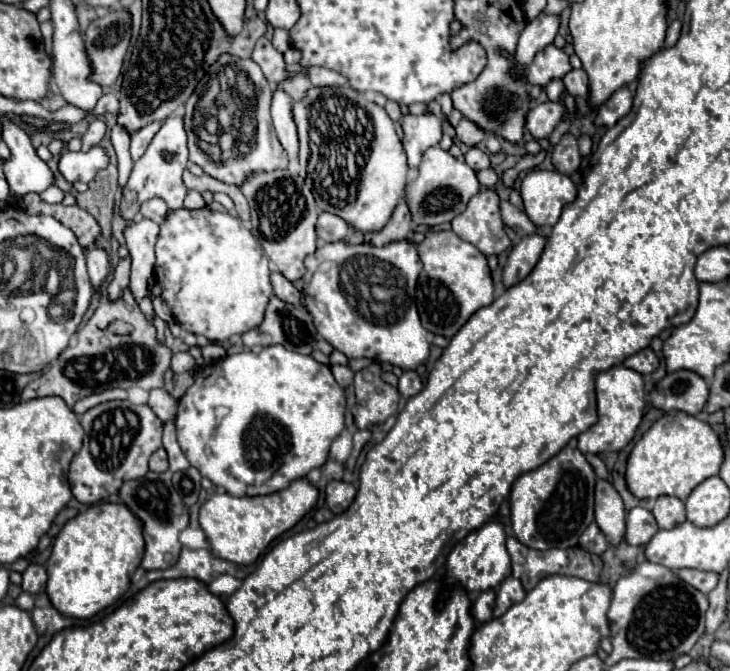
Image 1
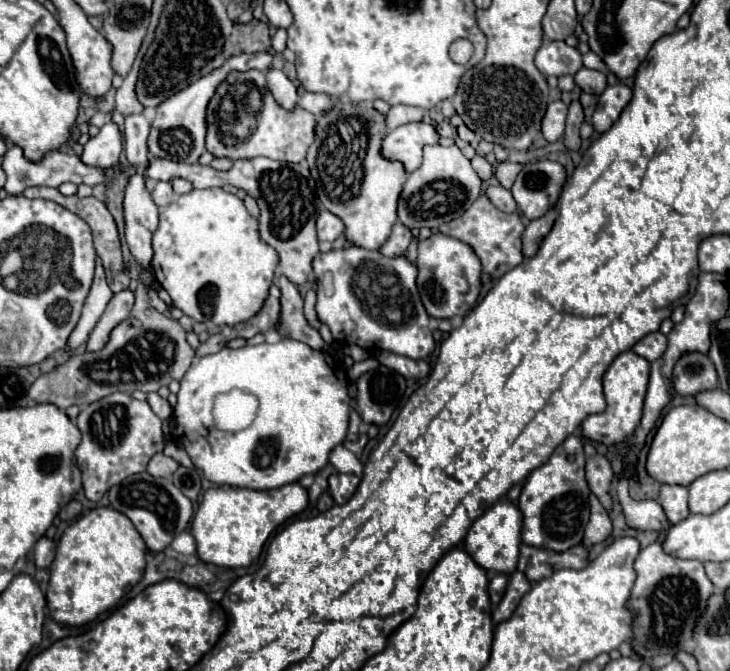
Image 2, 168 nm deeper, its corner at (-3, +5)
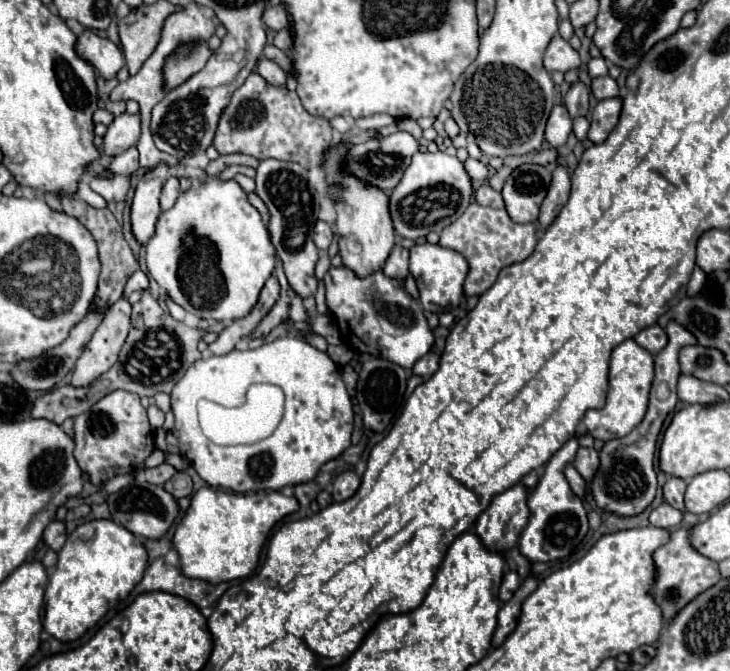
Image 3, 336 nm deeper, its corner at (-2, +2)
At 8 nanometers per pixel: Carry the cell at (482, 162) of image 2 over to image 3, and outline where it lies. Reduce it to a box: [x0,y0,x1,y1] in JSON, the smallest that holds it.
[464,158,488,184]

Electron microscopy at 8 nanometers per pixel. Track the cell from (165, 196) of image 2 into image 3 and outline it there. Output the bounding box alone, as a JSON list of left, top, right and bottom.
[160,176,180,210]

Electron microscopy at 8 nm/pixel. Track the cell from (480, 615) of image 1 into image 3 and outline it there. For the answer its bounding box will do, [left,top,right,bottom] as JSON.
[500,572,520,602]

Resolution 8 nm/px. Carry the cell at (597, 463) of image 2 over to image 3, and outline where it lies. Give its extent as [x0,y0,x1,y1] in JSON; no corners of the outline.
[574,448,598,482]

